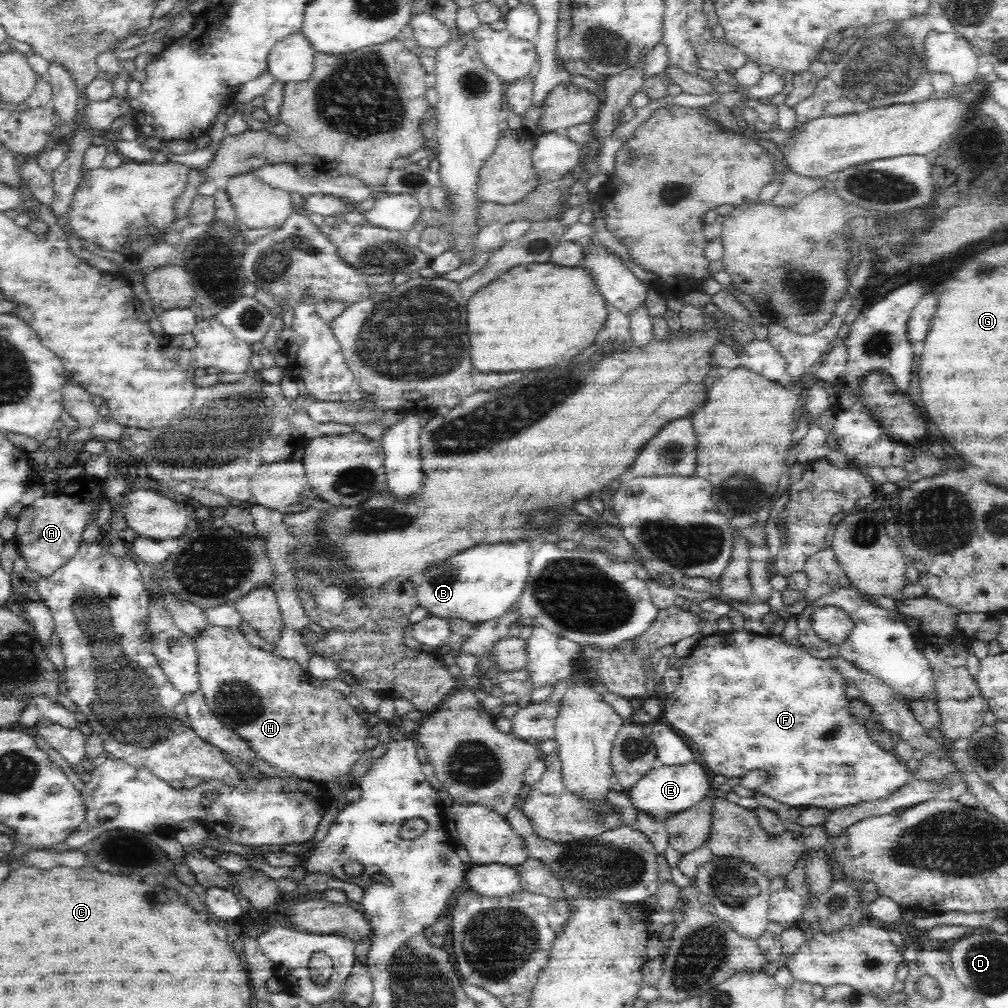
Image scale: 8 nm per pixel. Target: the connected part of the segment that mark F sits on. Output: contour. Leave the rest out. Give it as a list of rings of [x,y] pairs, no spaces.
[[[733,631],[730,634],[720,632],[717,635],[703,638],[695,646],[693,652],[681,661],[680,684],[665,699],[662,711],[669,725],[691,743],[699,761],[707,770],[713,772],[713,776],[726,776],[730,779],[730,782],[735,783],[744,777],[746,772],[761,770],[766,772],[768,778],[759,787],[758,793],[788,806],[828,808],[832,812],[842,808],[842,806],[880,800],[880,798],[890,796],[892,792],[896,792],[908,780],[912,780],[912,771],[907,768],[906,764],[897,756],[879,748],[868,735],[864,722],[860,722],[852,716],[849,709],[850,698],[844,694],[845,687],[842,677],[834,670],[834,667],[829,663],[829,659],[812,656],[799,642],[793,645],[782,643],[779,635],[765,637],[750,635],[744,631]]]

